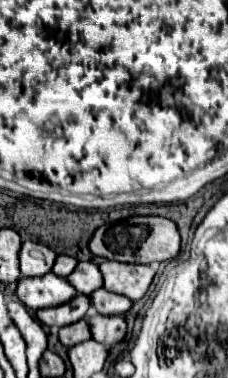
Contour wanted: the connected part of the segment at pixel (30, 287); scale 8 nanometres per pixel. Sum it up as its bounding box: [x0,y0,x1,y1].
[16,274,76,312]

